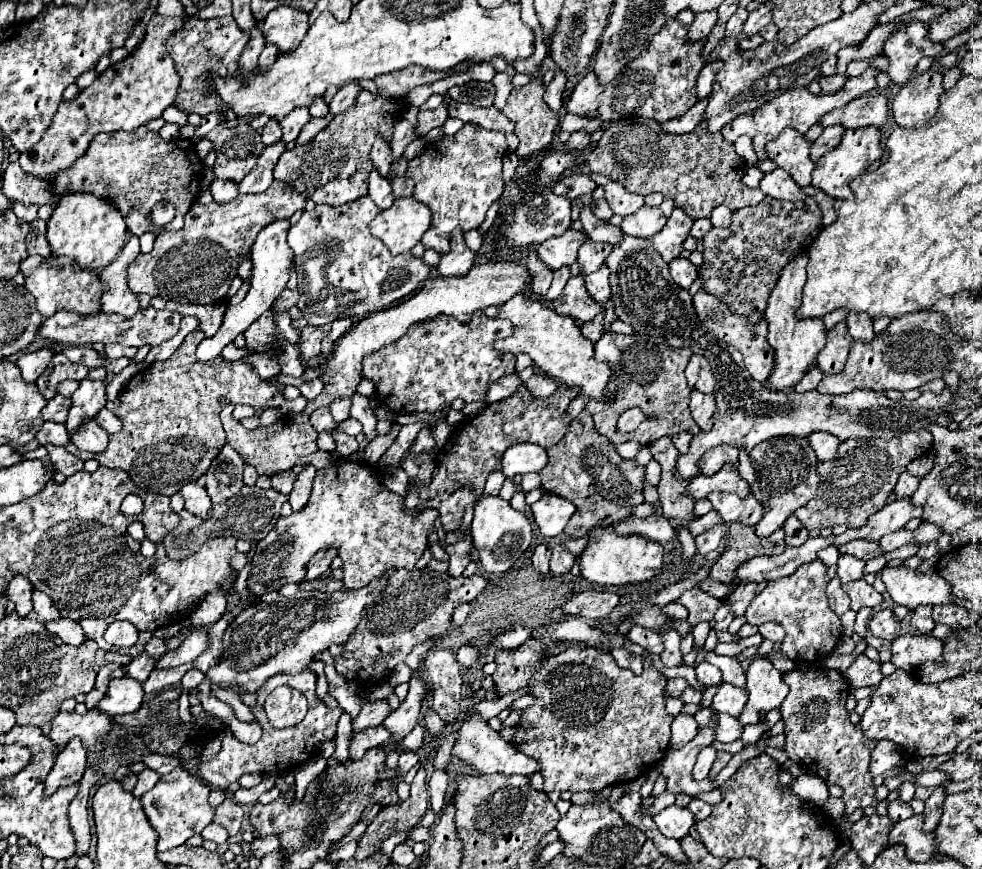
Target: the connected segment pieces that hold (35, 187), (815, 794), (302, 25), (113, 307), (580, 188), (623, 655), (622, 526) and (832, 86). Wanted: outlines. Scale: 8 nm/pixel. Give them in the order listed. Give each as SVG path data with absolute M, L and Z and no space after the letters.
M8 164L2 176L2 192L12 200L20 204L50 204L56 206L60 196L54 196L52 188L40 182L40 178L28 176L22 172L20 164Z
M802 772L796 776L788 786L784 786L788 792L794 792L800 800L812 802L816 806L822 806L828 798L828 788L824 780L818 780L818 776L810 776L808 772Z
M290 6L274 8L260 24L266 44L274 44L280 54L292 52L300 46L308 32L308 14Z
M132 235L117 259L100 272L100 282L106 290L100 296L102 312L122 314L126 318L134 316L140 308L140 296L128 288L126 269L140 254L139 237Z
M570 172L558 180L558 184L552 186L552 192L558 196L564 196L568 200L574 200L584 194L592 194L596 190L596 184L582 172Z
M620 648L620 650L612 650L610 654L612 654L612 656L614 656L614 660L618 662L618 666L628 668L628 670L632 670L634 674L640 674L640 672L642 672L642 662L644 662L644 658L642 658L642 656L632 654L632 652L624 650L624 648Z
M630 516L626 520L622 520L620 524L612 524L612 526L600 526L600 528L610 528L614 530L616 534L638 534L638 536L644 536L644 538L650 538L658 544L666 544L670 540L674 540L674 528L670 524L668 518L664 516L648 516L648 518L636 518L636 516Z
M840 74L818 80L818 84L822 86L822 92L824 92L824 94L834 94L834 92L838 92L838 90L844 86L844 82L846 82L846 76L840 76Z

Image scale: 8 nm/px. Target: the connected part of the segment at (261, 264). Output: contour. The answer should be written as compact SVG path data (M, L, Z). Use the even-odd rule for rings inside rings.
M274 220L266 228L262 228L258 232L258 238L256 238L256 242L252 246L252 266L254 268L252 268L252 284L250 284L250 290L248 290L246 298L240 304L226 308L226 316L222 320L222 328L212 338L204 338L198 344L198 350L196 350L198 362L210 362L210 360L218 358L220 352L222 352L222 348L228 346L230 342L234 342L234 338L238 334L242 334L254 320L258 320L260 314L264 314L266 310L270 310L272 308L272 302L286 288L290 264L294 260L294 252L292 252L292 248L286 242L288 230L290 230L290 222L288 220Z

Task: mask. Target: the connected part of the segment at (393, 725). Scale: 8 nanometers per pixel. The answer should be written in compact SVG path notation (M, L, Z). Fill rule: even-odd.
M420 678L410 680L410 690L406 700L400 704L396 712L392 712L382 726L390 732L390 746L398 748L400 740L406 738L412 728L418 724L420 712L422 712L422 698L424 698L424 682Z

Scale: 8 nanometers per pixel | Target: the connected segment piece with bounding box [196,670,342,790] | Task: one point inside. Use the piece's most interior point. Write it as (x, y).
(277, 749)

